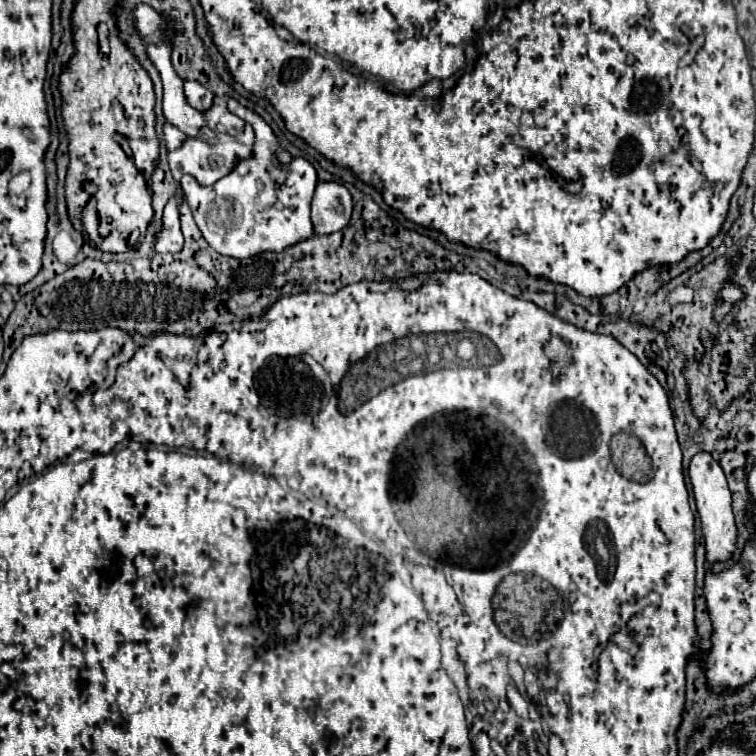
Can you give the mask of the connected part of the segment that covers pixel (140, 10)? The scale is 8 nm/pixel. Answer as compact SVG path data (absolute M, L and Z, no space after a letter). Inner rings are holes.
M138 3L132 9L132 21L134 21L134 29L140 35L140 39L146 39L146 35L152 35L160 29L160 15L144 3Z

